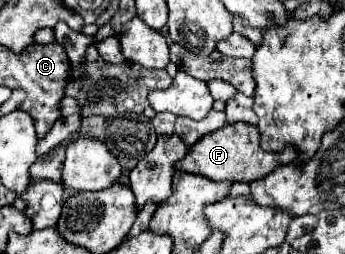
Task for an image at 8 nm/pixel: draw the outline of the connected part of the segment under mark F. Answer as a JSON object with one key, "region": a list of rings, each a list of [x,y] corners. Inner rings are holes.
{"region":[[[228,124],[222,130],[216,130],[214,134],[206,134],[206,138],[200,138],[186,154],[186,158],[182,158],[180,162],[176,162],[176,170],[182,172],[190,172],[190,174],[198,174],[216,182],[228,180],[228,182],[254,182],[264,178],[266,174],[270,174],[272,170],[276,170],[278,166],[284,164],[292,164],[296,160],[296,152],[292,146],[288,146],[284,152],[264,152],[260,148],[260,132],[256,126],[252,124]]]}

